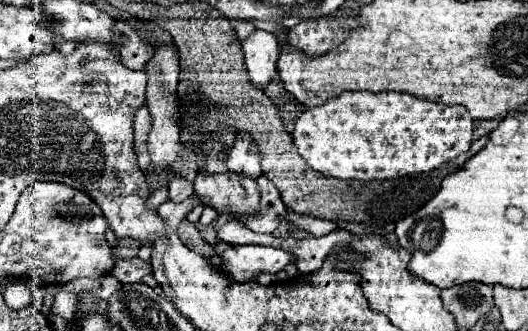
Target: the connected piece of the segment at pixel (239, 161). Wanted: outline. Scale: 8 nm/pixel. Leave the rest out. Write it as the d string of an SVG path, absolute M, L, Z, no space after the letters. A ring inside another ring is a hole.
M241 130L235 138L235 144L229 152L227 166L233 172L245 172L249 178L257 180L263 170L261 170L261 158L259 158L259 148L255 146L251 134L247 130Z

